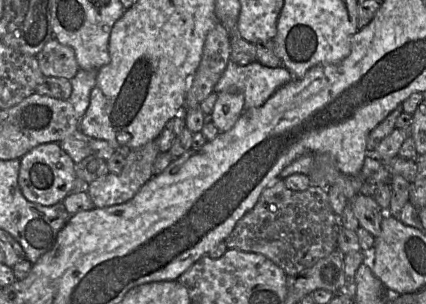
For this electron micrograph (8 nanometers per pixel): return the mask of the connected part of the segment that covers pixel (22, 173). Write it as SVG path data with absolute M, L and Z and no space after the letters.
M57 142L40 144L20 158L18 183L23 195L31 202L45 206L62 202L76 178L76 163Z

